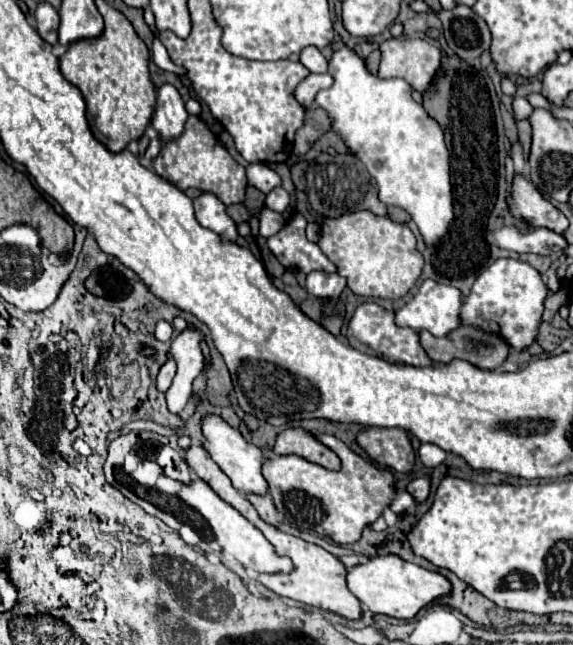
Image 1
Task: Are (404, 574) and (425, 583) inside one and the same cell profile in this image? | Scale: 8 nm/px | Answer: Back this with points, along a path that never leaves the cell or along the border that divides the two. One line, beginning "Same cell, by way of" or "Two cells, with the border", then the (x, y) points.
Same cell, by way of (416, 577)

